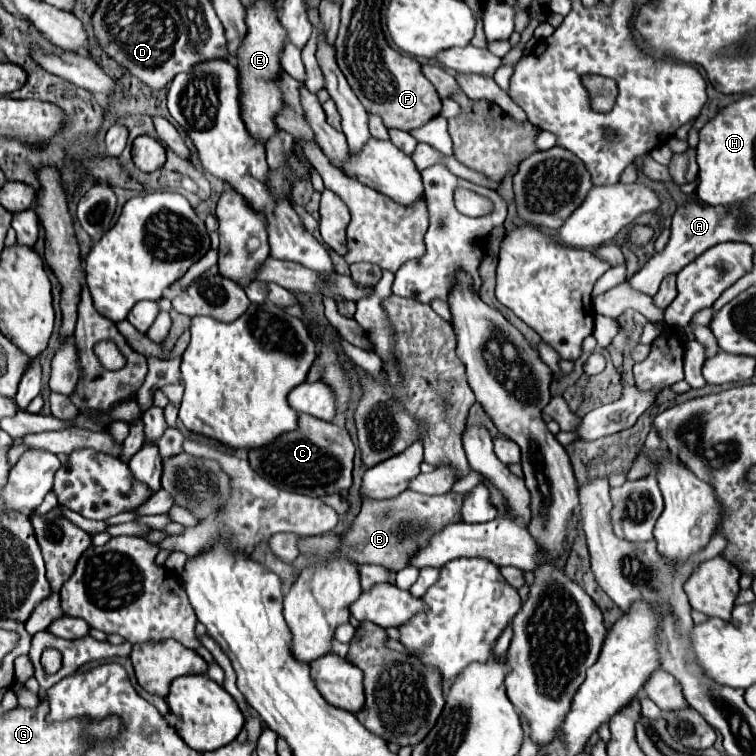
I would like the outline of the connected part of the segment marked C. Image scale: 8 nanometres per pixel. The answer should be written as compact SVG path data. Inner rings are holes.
M299 414L297 430L281 434L267 446L251 448L249 464L261 478L277 488L305 496L325 496L347 490L351 486L353 454L355 446L343 426L317 420L309 414ZM329 440L333 440L333 444Z

